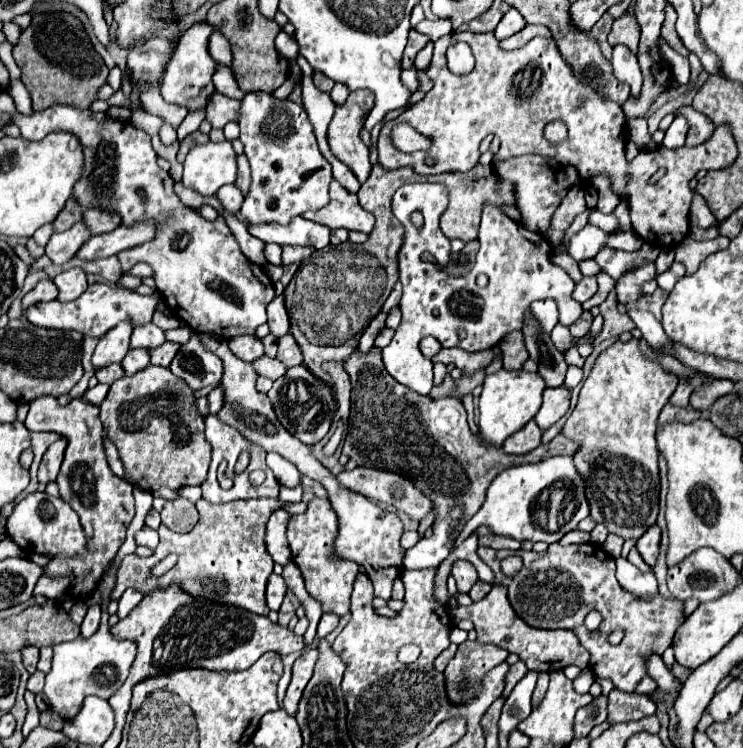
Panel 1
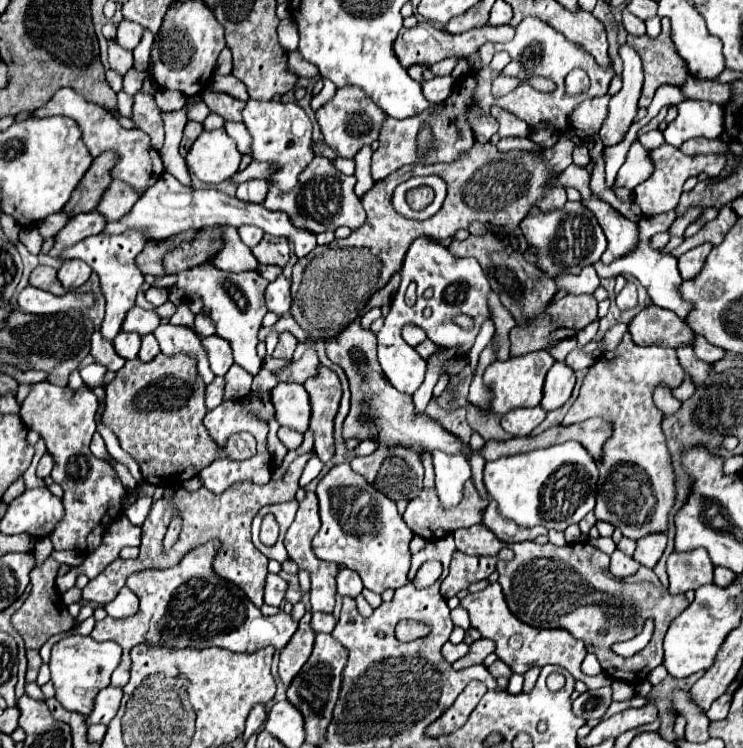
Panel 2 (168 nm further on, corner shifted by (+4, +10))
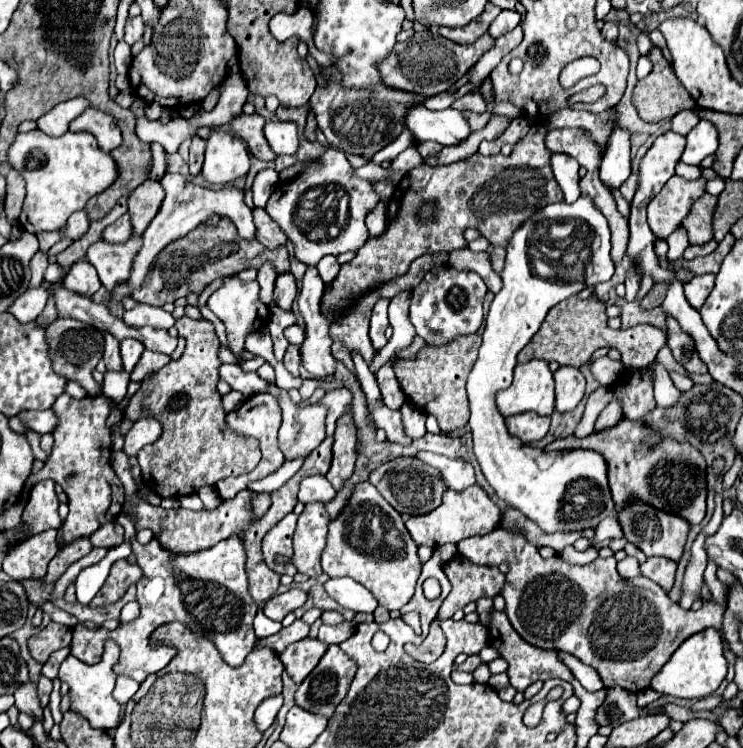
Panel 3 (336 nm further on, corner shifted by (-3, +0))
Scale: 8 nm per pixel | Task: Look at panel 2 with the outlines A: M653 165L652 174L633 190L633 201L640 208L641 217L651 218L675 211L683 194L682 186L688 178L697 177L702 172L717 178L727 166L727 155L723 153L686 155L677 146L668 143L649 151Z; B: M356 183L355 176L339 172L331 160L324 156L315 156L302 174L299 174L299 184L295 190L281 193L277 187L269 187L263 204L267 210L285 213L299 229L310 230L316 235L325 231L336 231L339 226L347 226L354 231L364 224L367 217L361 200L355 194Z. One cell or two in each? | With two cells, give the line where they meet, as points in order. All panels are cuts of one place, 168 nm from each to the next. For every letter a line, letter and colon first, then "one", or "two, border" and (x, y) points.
A: one
B: one

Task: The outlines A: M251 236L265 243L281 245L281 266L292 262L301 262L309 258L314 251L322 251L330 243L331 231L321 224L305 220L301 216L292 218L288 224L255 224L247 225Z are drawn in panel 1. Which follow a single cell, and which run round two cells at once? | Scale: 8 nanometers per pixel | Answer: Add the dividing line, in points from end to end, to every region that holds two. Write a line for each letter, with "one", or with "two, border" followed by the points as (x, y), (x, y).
A: two, border (281, 245), (311, 246), (315, 250)

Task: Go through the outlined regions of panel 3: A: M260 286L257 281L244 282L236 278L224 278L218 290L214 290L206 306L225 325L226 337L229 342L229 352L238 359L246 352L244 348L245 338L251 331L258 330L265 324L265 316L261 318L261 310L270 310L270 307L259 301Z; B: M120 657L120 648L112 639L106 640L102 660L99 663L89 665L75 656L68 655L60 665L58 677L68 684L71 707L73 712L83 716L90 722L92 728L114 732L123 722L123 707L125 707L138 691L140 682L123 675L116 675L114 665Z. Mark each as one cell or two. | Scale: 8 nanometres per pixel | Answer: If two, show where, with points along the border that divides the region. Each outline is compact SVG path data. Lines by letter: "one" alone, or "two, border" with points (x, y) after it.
A: one
B: two, border (116, 675), (111, 695), (122, 708)

